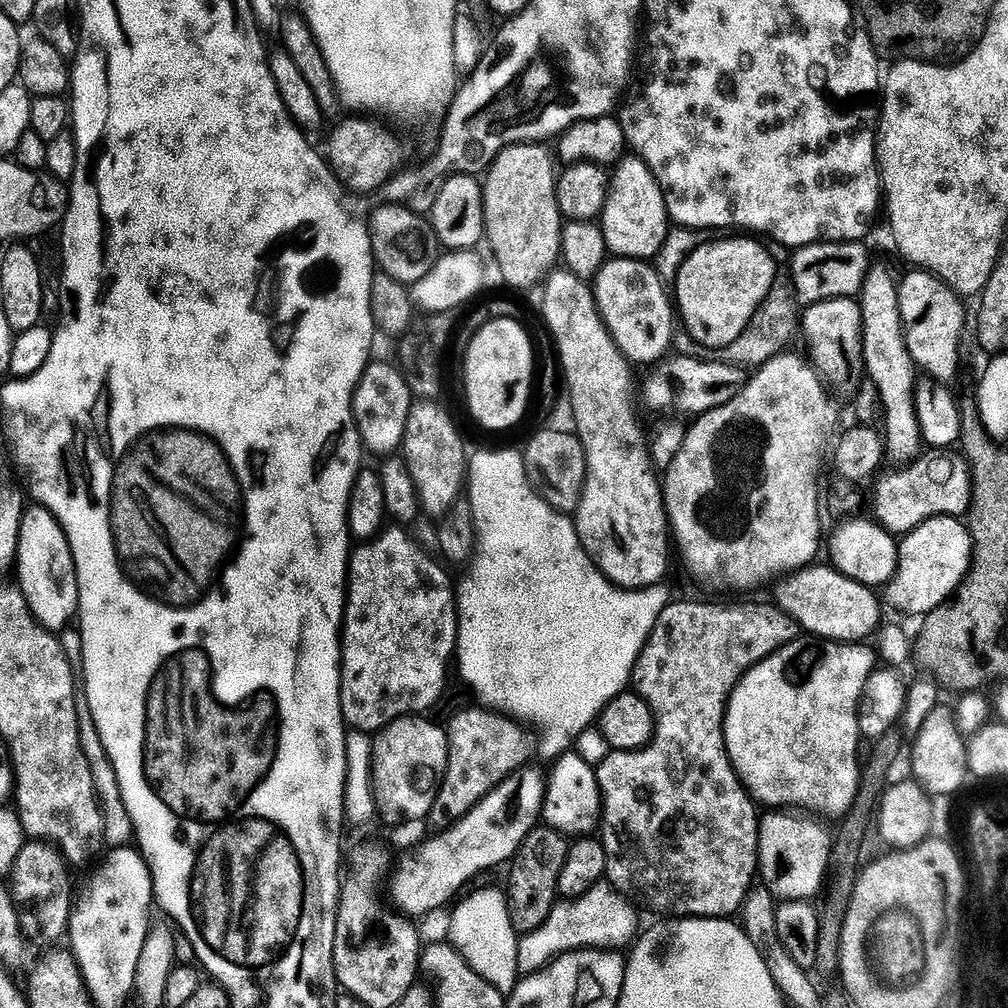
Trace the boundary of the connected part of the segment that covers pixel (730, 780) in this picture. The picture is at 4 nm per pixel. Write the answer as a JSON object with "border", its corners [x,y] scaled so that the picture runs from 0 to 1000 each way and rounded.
{"border":[[[679,595],[676,599],[665,597],[657,605],[653,617],[649,621],[647,631],[635,647],[629,668],[629,683],[645,700],[647,711],[651,713],[651,727],[647,735],[630,746],[613,746],[607,744],[599,755],[591,762],[591,771],[595,777],[595,789],[599,791],[598,805],[607,802],[607,806],[615,806],[615,813],[619,813],[619,829],[627,829],[627,845],[619,841],[619,857],[611,857],[607,861],[607,870],[602,875],[613,884],[619,892],[628,898],[639,896],[647,905],[660,905],[663,911],[689,911],[691,913],[720,913],[729,910],[741,895],[742,886],[748,881],[754,859],[754,815],[755,807],[752,799],[738,782],[737,776],[730,771],[728,760],[724,756],[722,746],[718,742],[718,711],[722,709],[722,693],[730,684],[734,674],[750,659],[764,653],[773,643],[785,639],[792,631],[792,615],[784,606],[777,607],[766,599],[686,599]]]}

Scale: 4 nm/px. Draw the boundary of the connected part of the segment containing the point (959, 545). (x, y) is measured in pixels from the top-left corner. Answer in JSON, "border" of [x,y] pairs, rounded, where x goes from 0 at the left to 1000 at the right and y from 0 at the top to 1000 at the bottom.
{"border":[[[928,512],[896,533],[892,562],[881,580],[883,597],[903,609],[918,611],[943,594],[959,574],[966,555],[966,541],[959,521],[949,513]]]}

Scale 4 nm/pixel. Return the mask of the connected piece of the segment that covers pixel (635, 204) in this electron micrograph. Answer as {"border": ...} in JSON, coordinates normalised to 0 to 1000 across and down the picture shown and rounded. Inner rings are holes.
{"border":[[[620,157],[610,166],[605,177],[597,225],[608,255],[643,260],[646,254],[654,255],[658,251],[665,229],[663,195],[638,159]]]}

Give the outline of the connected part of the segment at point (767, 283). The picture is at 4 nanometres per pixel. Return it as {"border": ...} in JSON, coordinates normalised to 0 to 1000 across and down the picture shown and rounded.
{"border":[[[725,236],[698,242],[674,263],[674,274],[669,279],[669,302],[678,324],[679,321],[683,324],[691,342],[724,343],[748,317],[772,277],[770,258],[750,239],[753,237],[738,237],[742,238]]]}

